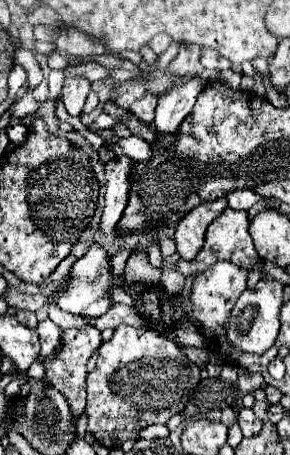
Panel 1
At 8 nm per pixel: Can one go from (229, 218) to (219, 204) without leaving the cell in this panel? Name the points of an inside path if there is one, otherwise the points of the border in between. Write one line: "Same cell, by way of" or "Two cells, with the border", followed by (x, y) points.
Two cells, with the border (181, 258), (186, 261), (194, 261), (196, 259), (204, 246), (205, 234), (210, 223), (229, 206)

